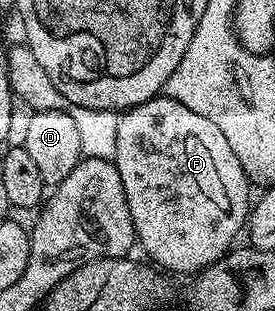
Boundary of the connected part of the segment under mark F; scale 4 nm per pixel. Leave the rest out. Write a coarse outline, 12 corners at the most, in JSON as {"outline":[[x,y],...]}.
{"outline":[[159,95],[119,116],[137,244],[194,275],[252,185],[216,123]]}

